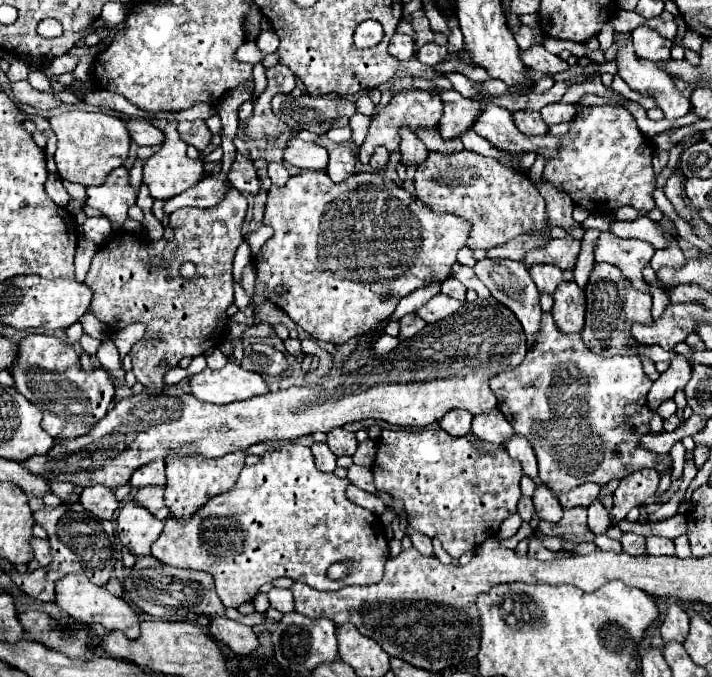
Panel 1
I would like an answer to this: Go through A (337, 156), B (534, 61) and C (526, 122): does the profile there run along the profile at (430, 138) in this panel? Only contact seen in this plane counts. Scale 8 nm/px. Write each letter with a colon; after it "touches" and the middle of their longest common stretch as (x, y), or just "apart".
A: apart
B: apart
C: apart

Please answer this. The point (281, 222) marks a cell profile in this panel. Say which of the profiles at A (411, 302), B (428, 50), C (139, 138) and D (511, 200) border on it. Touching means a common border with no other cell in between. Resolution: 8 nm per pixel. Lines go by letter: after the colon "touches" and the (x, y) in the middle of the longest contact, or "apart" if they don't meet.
A: touches (409, 294)
B: apart
C: apart
D: touches (448, 212)

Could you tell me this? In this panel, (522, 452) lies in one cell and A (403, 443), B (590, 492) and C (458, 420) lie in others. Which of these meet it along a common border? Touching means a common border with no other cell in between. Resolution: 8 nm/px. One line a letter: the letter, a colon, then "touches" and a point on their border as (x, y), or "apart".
A: touches (513, 458)
B: apart
C: apart

